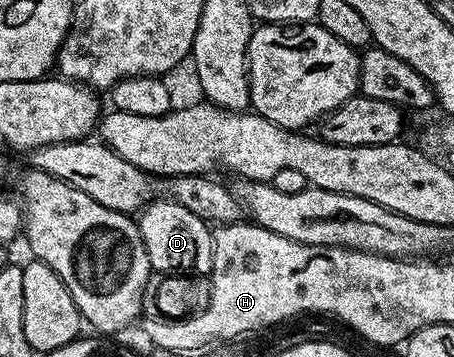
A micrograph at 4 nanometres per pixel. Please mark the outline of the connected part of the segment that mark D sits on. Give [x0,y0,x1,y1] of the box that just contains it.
[137,201,215,276]

